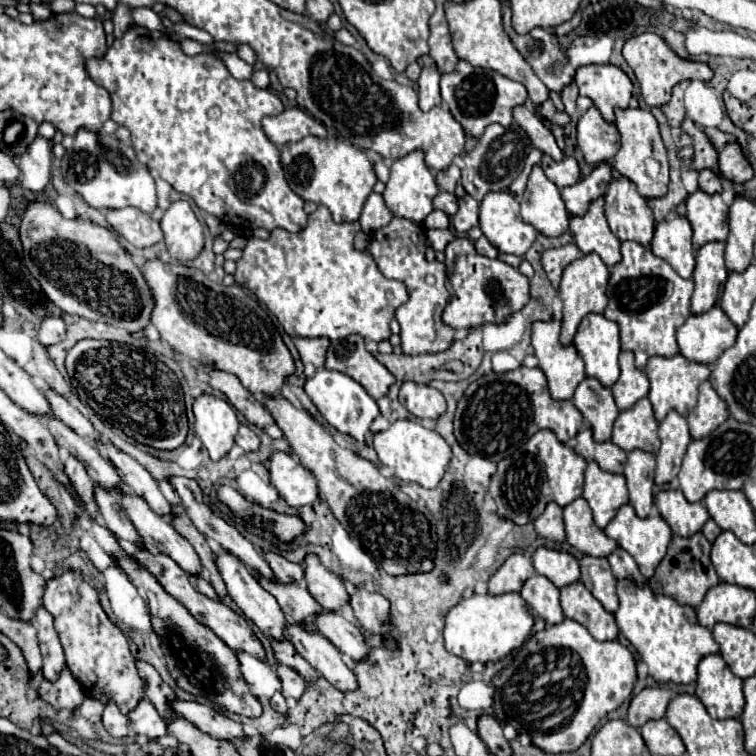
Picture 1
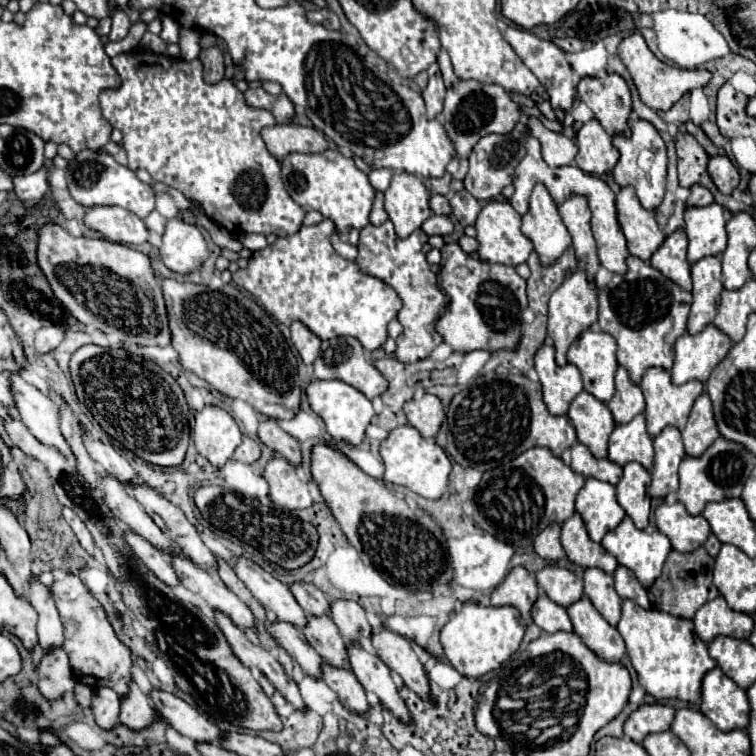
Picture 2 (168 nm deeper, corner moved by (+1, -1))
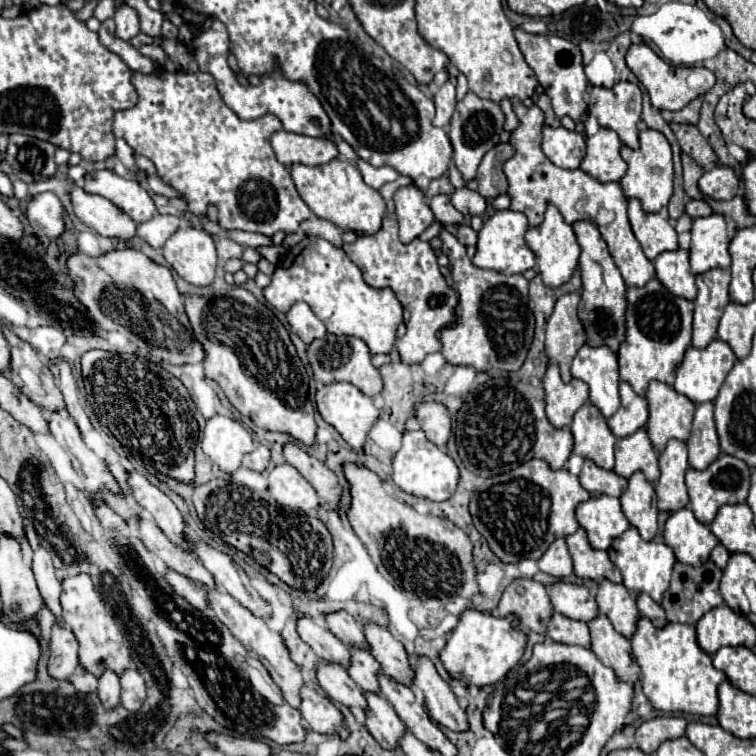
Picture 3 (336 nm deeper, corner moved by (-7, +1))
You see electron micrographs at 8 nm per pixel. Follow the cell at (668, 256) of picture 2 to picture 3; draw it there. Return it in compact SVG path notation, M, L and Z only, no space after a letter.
M676 249L676 251L664 251L654 259L656 267L656 279L678 297L684 297L688 301L696 299L696 285L694 275L690 273L690 261L688 251Z

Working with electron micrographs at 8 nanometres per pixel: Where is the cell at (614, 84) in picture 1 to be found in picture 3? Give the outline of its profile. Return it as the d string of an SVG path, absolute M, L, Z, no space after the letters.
M622 81L612 89L592 87L588 113L596 117L600 127L616 131L622 145L638 149L638 121L642 113L642 91L638 85Z

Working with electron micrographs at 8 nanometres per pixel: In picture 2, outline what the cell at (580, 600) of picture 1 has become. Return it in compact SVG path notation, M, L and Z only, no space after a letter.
M584 595L574 605L568 605L568 615L574 625L574 631L582 637L582 641L602 659L606 661L622 661L626 655L624 641L616 627L612 627L590 603Z

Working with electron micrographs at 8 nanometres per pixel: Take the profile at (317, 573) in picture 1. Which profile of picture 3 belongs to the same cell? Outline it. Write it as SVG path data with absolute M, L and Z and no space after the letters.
M372 623L366 625L364 635L372 647L374 659L382 665L382 673L406 687L412 687L414 669L410 667L404 645L398 639L394 639L386 627L380 625L372 625Z

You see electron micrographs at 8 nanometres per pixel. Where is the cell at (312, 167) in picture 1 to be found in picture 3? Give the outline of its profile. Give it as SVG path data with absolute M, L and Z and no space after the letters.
M332 159L326 165L308 167L308 165L292 165L294 185L304 199L304 203L320 217L334 223L340 229L350 229L356 233L376 233L386 215L386 205L380 193L368 187L354 165L342 163L340 159Z

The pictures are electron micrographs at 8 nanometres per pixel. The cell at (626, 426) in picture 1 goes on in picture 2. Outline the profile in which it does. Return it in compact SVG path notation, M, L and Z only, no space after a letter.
M640 413L626 425L616 425L616 429L610 435L608 457L618 465L626 465L630 461L638 461L646 469L652 465L654 447L652 437L646 431L644 413Z

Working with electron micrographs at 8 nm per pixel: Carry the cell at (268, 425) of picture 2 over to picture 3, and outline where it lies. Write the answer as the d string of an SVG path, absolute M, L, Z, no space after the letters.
M288 443L284 447L286 461L298 469L298 473L316 489L320 495L322 503L328 505L330 511L338 511L340 497L342 497L342 487L338 483L338 477L318 459L310 457L306 451L296 447L294 443Z

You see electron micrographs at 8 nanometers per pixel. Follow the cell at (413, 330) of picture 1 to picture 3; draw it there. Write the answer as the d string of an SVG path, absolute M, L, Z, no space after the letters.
M386 217L378 233L360 235L354 243L344 245L344 253L362 271L362 277L370 287L392 289L402 307L410 311L408 329L398 339L402 363L422 363L426 355L440 351L440 331L454 321L458 295L442 277L430 243L420 239L414 239L408 245L400 243L396 219Z

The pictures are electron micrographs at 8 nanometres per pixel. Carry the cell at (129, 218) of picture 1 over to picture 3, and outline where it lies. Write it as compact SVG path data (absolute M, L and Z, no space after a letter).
M72 185L70 201L76 217L102 237L132 239L136 235L136 223L108 199L100 195L90 195L82 187Z

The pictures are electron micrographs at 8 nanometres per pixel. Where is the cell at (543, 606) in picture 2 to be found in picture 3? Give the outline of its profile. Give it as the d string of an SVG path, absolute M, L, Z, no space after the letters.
M554 613L548 623L548 637L556 643L574 643L590 649L590 633L588 625L582 621L568 619L560 613Z

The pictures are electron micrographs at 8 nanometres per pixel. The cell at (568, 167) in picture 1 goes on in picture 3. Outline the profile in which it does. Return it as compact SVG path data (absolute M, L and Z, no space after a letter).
M512 99L512 109L518 115L520 125L510 135L514 155L506 163L502 163L502 171L508 179L508 195L512 199L510 209L524 213L528 217L530 227L538 227L542 223L546 205L554 205L562 213L568 225L576 221L594 221L604 241L608 243L610 255L616 267L620 269L626 285L644 287L650 279L654 279L654 265L646 259L646 255L640 249L640 243L636 241L630 229L626 213L628 199L624 197L620 183L600 183L580 169L570 171L550 163L550 159L546 159L540 147L542 125L544 125L544 113L540 111L540 107L538 105L526 107L522 105L520 99Z

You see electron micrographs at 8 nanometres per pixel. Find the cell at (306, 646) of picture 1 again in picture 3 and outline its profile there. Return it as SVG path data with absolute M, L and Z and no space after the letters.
M364 693L370 713L366 715L366 729L384 749L400 747L400 739L406 733L406 725L386 699L374 693Z

